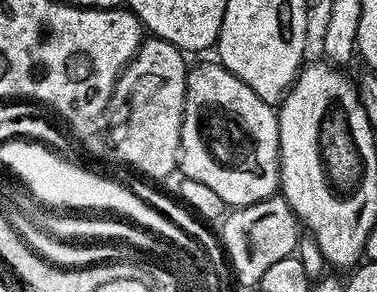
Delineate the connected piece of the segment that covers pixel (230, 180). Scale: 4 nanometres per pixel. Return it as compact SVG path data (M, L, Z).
M220 64L201 65L188 74L180 148L183 150L179 157L180 176L199 179L199 183L211 187L211 191L215 191L215 195L219 195L226 206L240 207L259 203L278 192L281 183L281 156L274 106Z

